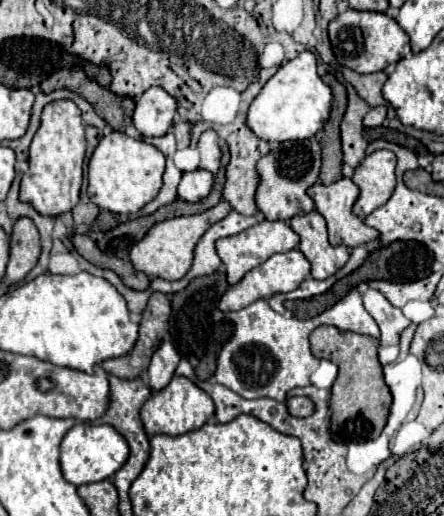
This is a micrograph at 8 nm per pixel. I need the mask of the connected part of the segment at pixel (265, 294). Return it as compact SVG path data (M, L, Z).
M292 249L288 253L276 253L272 257L268 257L268 261L256 265L256 269L250 269L242 281L238 281L236 285L228 287L228 291L222 295L218 307L220 311L238 311L246 305L250 305L252 301L256 299L268 299L272 297L274 293L286 293L286 291L294 291L306 277L310 275L310 263L308 259L298 251L298 249Z

